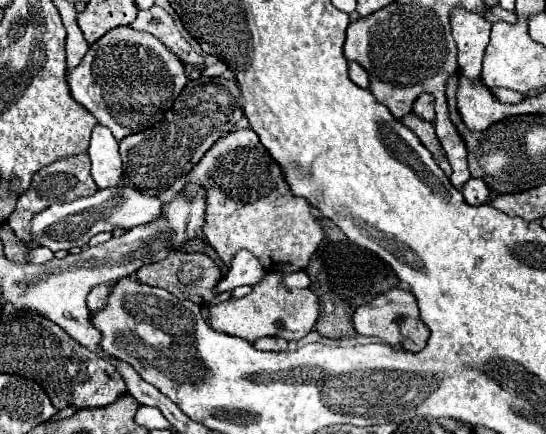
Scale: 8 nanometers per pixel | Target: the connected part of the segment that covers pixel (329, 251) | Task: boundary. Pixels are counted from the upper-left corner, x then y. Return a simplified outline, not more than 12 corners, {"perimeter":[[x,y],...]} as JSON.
{"perimeter":[[326,217],[308,277],[324,337],[354,337],[352,311],[398,285]]}

